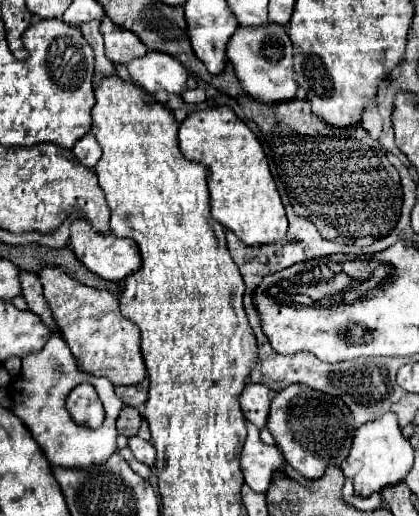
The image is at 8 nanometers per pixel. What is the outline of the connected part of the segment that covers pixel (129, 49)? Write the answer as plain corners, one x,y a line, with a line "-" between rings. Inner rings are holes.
107,16
101,20
101,34
105,38
105,56
113,64
129,64
131,60
141,58
147,52
147,48
135,34
115,26

